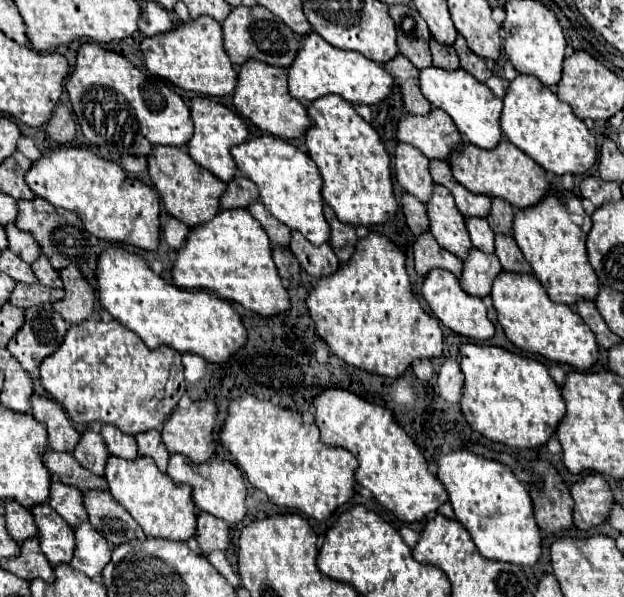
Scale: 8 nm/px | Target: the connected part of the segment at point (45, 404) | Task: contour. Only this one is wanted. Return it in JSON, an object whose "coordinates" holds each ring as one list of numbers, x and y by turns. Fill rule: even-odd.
{"coordinates":[[34,395,32,397,32,415,48,427,48,445,52,451,66,451,72,453,80,441,80,433,74,429,72,421,68,419,66,411,60,403]]}

